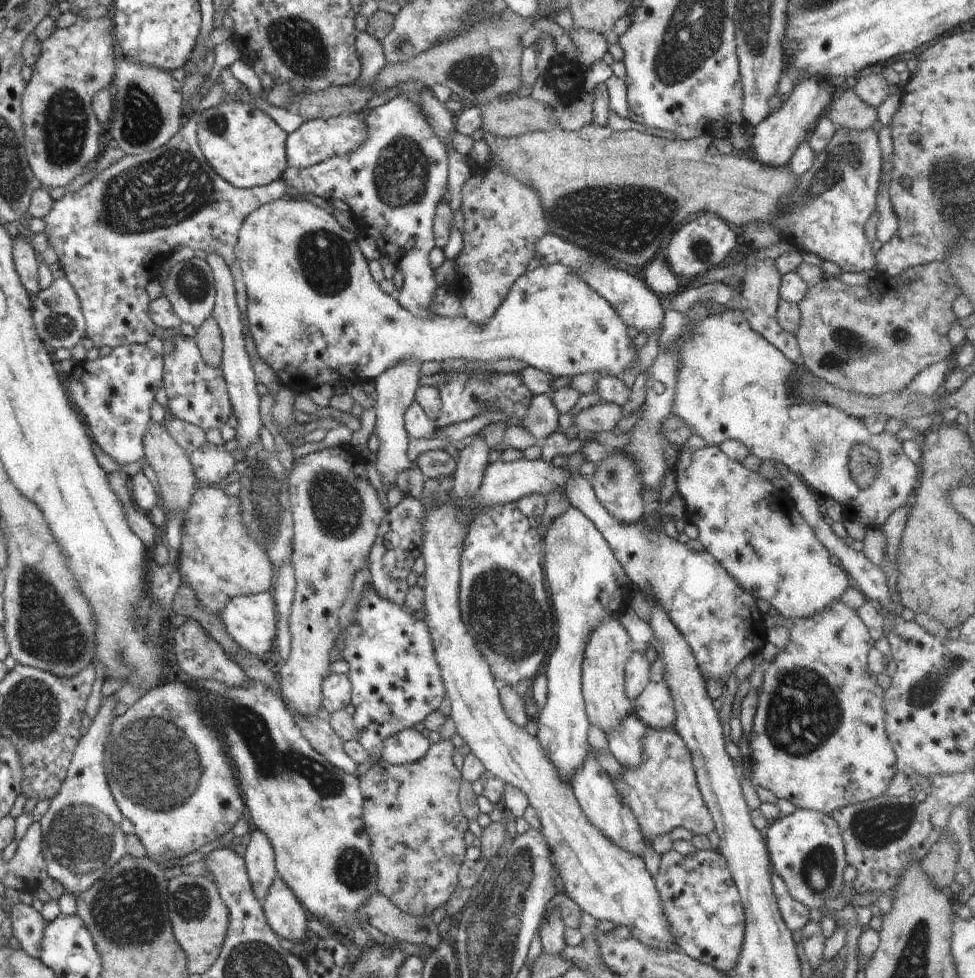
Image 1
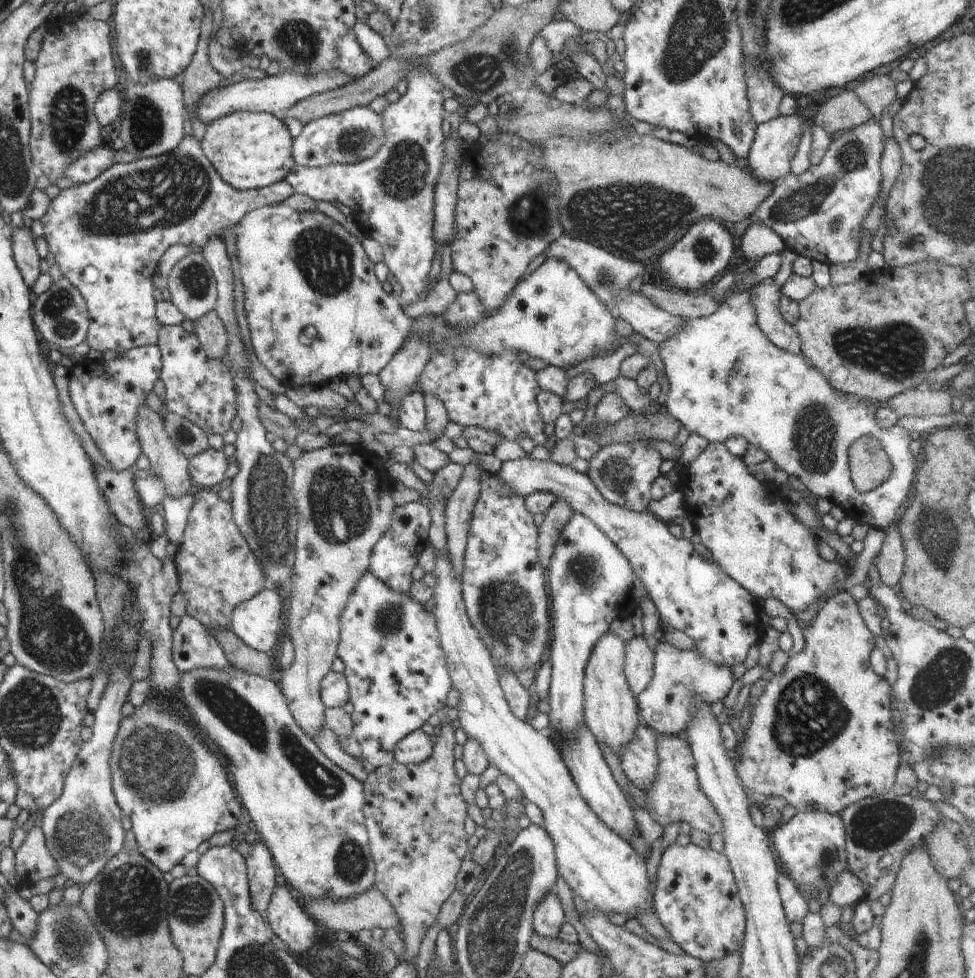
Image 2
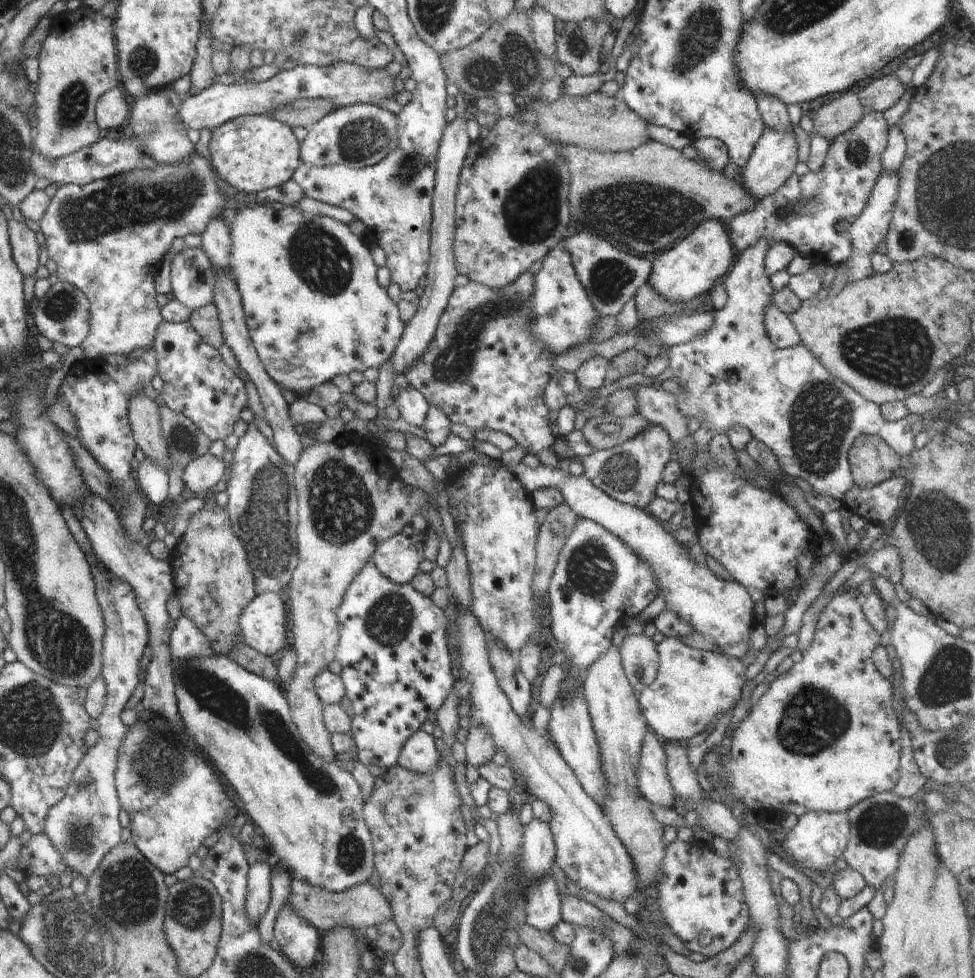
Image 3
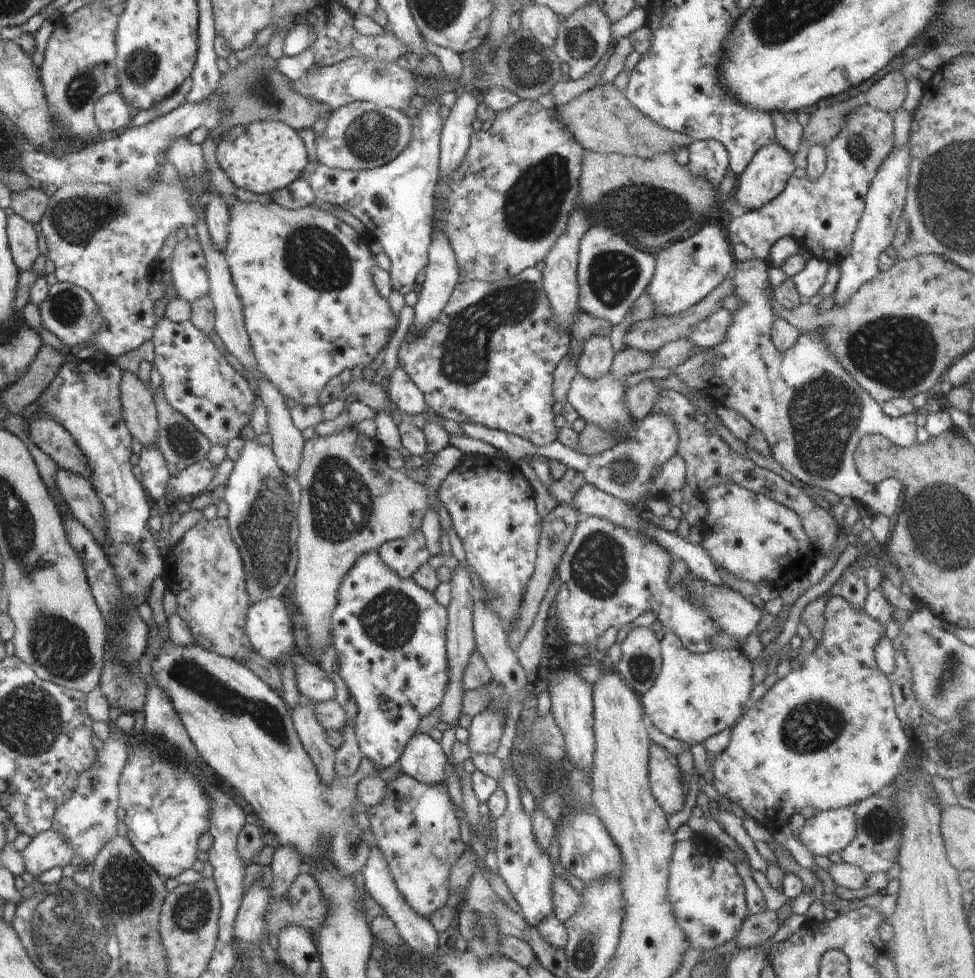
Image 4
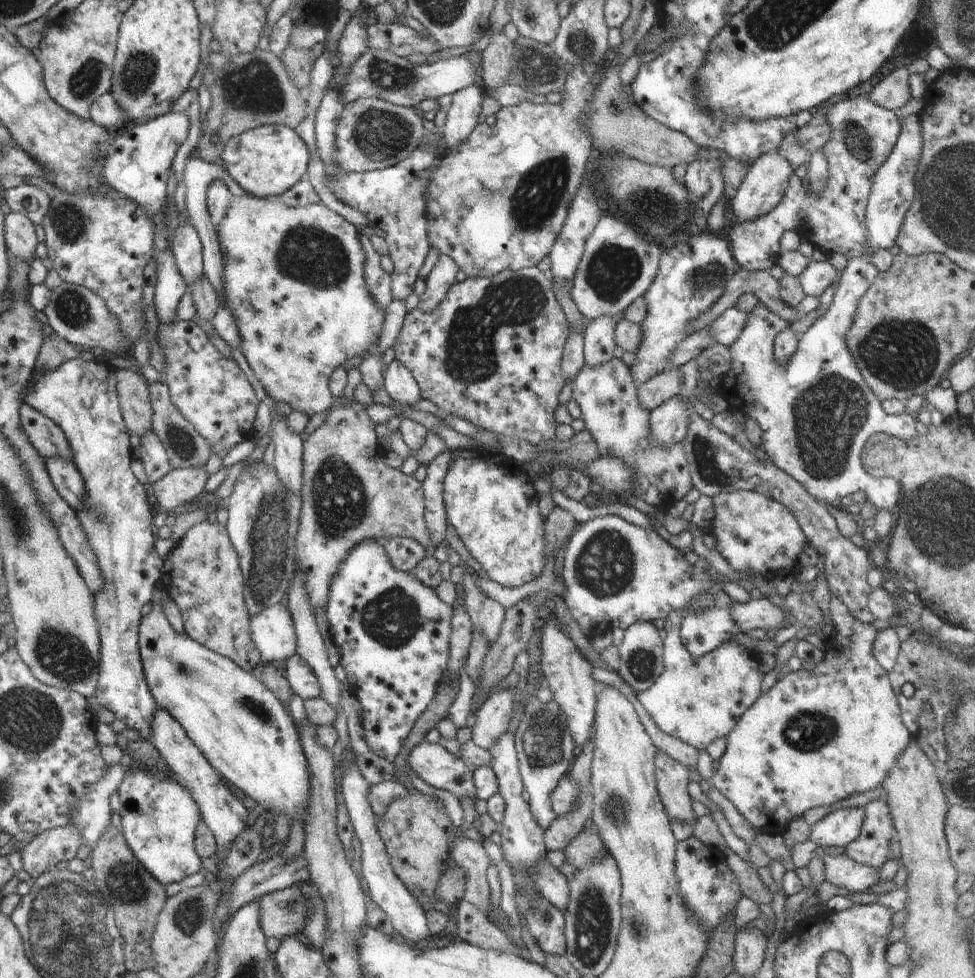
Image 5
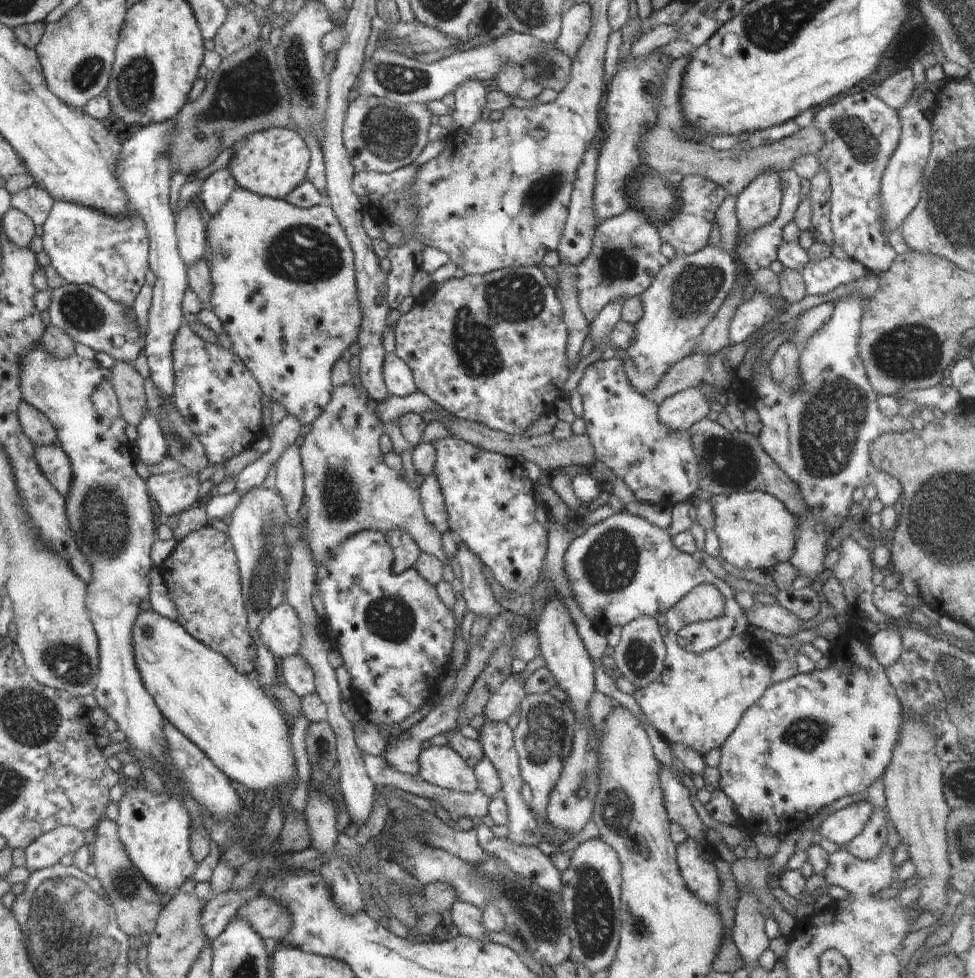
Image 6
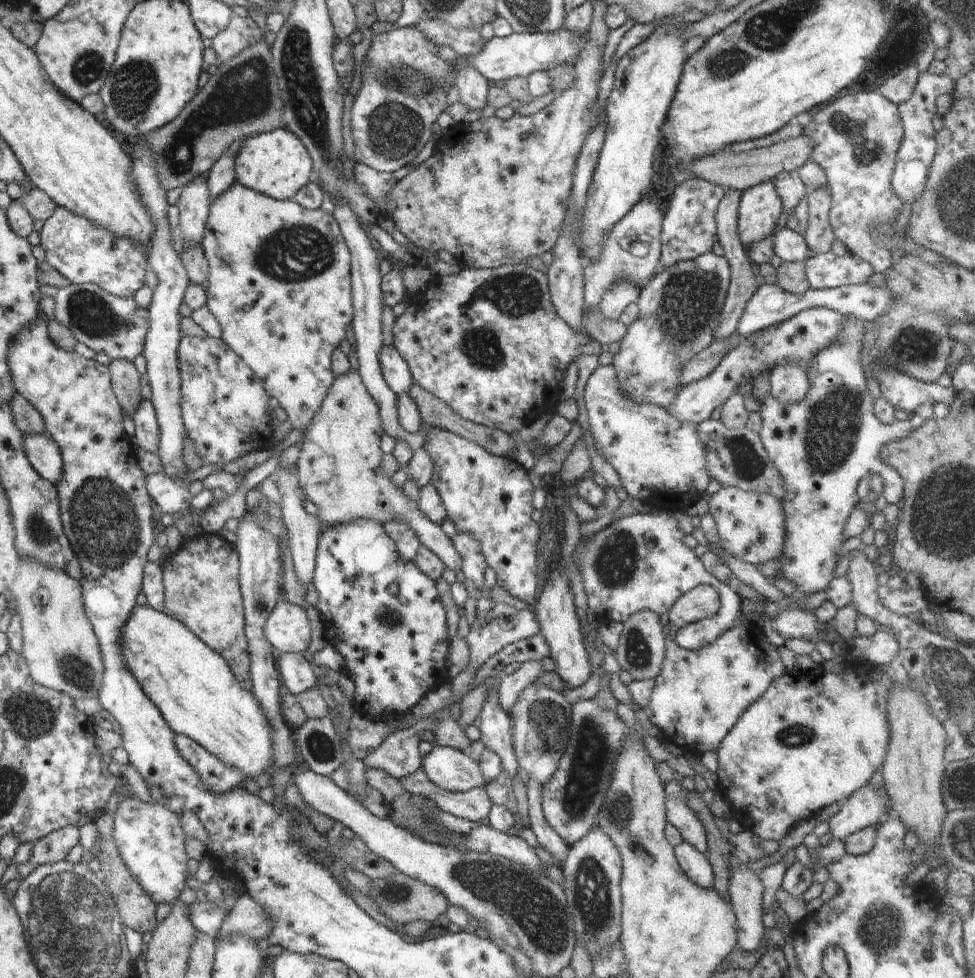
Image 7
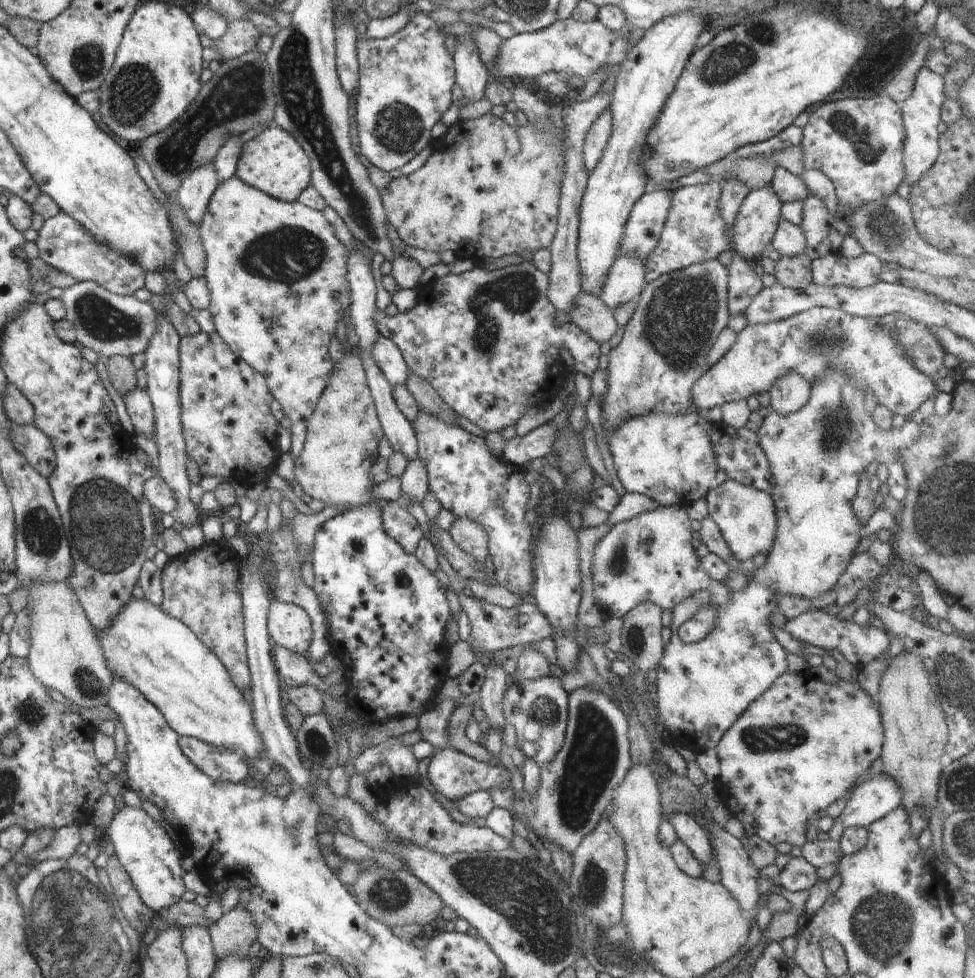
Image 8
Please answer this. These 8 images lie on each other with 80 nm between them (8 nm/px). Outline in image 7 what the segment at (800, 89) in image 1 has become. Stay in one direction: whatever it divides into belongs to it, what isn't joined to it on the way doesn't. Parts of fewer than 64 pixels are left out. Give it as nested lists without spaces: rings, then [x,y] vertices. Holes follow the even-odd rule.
[[[773,181],[741,192],[738,207],[738,234],[747,249],[773,234],[783,212],[783,204]]]

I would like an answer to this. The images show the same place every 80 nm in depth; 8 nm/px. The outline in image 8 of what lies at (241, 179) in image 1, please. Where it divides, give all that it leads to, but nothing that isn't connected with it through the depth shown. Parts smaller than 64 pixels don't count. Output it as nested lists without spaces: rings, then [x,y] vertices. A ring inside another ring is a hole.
[[[275,125],[243,144],[236,176],[246,184],[284,202],[296,201],[299,194],[311,186],[308,155],[291,134]]]

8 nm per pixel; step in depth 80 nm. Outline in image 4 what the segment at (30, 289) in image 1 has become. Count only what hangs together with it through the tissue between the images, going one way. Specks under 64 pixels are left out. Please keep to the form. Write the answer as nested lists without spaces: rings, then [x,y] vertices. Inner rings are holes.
[[[14,213],[7,216],[7,243],[20,272],[31,271],[38,255],[38,239],[32,223]]]

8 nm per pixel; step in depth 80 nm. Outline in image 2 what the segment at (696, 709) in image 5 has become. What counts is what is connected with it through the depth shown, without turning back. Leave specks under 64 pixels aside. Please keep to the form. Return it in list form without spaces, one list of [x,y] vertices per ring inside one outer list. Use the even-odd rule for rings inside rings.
[[[658,643],[655,648],[654,676],[650,684],[637,696],[638,714],[643,724],[646,724],[659,735],[684,737],[689,721],[693,717],[695,703],[706,703],[711,707],[720,705],[721,700],[728,696],[735,681],[732,669],[726,665],[717,665],[701,657],[694,650],[679,650],[669,643]]]

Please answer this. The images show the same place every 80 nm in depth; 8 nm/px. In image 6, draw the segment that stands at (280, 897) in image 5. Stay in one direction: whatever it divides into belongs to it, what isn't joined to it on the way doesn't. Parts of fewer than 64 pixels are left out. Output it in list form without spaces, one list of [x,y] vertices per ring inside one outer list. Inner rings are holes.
[[[258,895],[241,904],[235,918],[244,919],[263,939],[283,940],[292,924],[290,913],[279,901]]]

